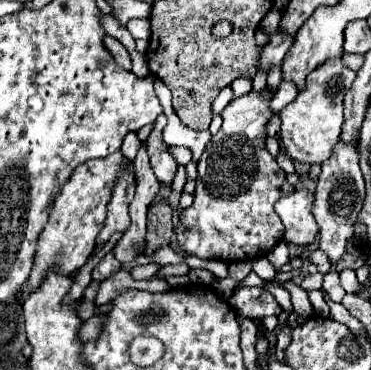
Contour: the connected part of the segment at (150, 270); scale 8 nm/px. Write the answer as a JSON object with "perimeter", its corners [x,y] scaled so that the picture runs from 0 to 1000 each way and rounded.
{"perimeter":[[[402,711],[388,719],[367,719],[353,732],[350,741],[358,751],[380,757],[380,754],[402,754],[412,749],[431,727],[431,716],[420,711]]]}

